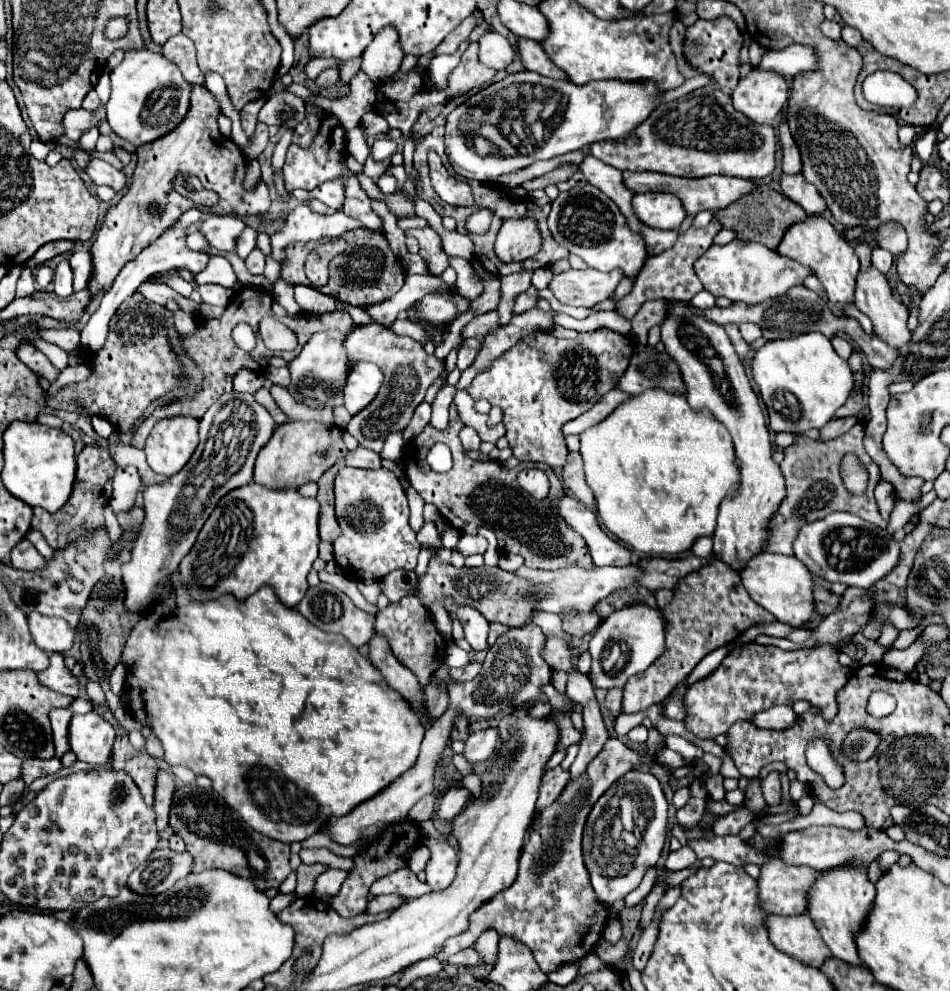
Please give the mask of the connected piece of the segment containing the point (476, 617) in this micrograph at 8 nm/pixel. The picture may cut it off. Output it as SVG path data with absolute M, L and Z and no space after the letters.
M446 602L446 610L452 614L456 614L462 622L462 628L464 628L464 638L468 640L468 644L472 646L474 652L480 652L480 650L486 650L488 648L488 620L486 618L480 618L480 614L476 614L476 610L468 610L468 606L454 606L452 608L452 602Z

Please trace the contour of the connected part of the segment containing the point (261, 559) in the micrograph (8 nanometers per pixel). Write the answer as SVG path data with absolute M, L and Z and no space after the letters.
M254 482L242 486L240 490L232 490L232 494L226 494L218 502L216 510L212 510L198 534L196 544L182 558L178 568L180 584L188 588L188 596L194 602L210 602L224 594L244 600L268 584L284 606L296 608L308 590L306 576L312 568L312 562L318 558L318 512L320 506L316 498L302 498L298 490L266 490Z

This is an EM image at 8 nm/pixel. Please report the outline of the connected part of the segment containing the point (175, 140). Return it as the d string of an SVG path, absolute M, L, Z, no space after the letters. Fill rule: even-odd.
M194 86L192 110L188 112L188 118L184 118L184 122L176 130L172 130L172 134L160 138L160 142L140 146L136 150L138 166L132 178L132 186L128 188L126 196L118 202L118 206L106 212L104 224L96 232L96 242L92 246L94 276L88 286L92 294L98 294L98 290L110 286L124 264L134 260L146 246L150 246L166 230L170 230L186 210L198 206L192 200L182 198L178 192L174 192L172 180L176 178L178 172L190 172L198 176L206 190L214 190L220 196L220 202L212 208L200 206L202 212L232 214L232 216L266 214L266 210L270 208L268 188L264 186L264 182L260 182L254 192L242 188L246 158L242 156L240 148L234 142L224 142L224 136L220 134L216 122L218 116L220 116L220 106L216 98L206 88ZM152 202L160 202L160 206L164 206L164 218L152 218L152 214L148 212L148 206Z

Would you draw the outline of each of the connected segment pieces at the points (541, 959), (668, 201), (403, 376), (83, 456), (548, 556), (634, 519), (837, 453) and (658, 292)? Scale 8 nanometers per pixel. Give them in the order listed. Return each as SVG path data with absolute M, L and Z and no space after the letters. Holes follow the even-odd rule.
M608 738L598 756L588 764L586 772L570 780L564 792L550 806L536 810L536 822L532 822L528 842L522 848L514 884L496 894L492 902L486 902L486 906L480 906L480 910L472 914L468 930L456 938L450 938L438 960L444 962L448 956L470 948L480 934L490 928L498 932L498 938L508 936L530 948L538 968L544 974L556 972L560 966L574 964L590 954L600 940L600 936L592 934L602 934L608 922L608 908L592 890L582 858L582 830L596 800L620 776L640 766L642 760L642 754L636 754L616 738Z
M664 192L634 194L632 206L644 224L660 230L678 230L686 218L686 210L680 198Z
M378 324L356 326L346 338L346 350L350 358L358 358L358 362L374 362L384 370L384 386L380 388L380 394L374 398L372 406L356 414L346 426L346 432L350 432L360 446L382 452L382 438L408 426L416 406L424 400L428 386L442 374L444 362L426 354L426 350L416 340L408 336L396 336Z
M98 444L84 446L84 450L78 454L76 460L78 460L78 472L76 472L78 476L76 476L76 486L74 486L68 506L64 506L64 510L60 510L60 514L44 514L44 510L34 510L32 528L40 530L44 534L44 538L48 540L52 550L62 550L68 544L76 542L80 538L80 532L84 532L86 526L92 526L90 522L96 522L96 526L102 526L104 524L104 516L102 516L104 506L112 498L112 478L116 472L116 464L110 458L110 454L106 452L106 448L102 448Z
M452 404L450 424L446 430L436 430L432 426L426 426L418 438L414 438L404 446L402 464L406 464L406 476L410 480L410 486L424 498L424 502L434 504L444 516L444 520L460 532L474 534L478 526L492 528L498 536L498 546L504 546L506 552L520 554L526 566L540 570L558 570L564 566L578 564L580 568L592 570L594 564L584 538L576 534L558 514L558 500L566 496L566 488L562 486L556 472L550 466L534 462L520 462L518 468L506 468L504 464L498 464L494 460L482 462L466 458L458 438L462 426L464 422L458 416L456 404ZM436 442L444 442L452 452L454 468L448 474L438 474L426 464L426 454ZM524 468L540 468L550 478L550 494L544 500L536 500L528 492L518 488L516 474L518 470Z
M644 390L644 394L632 396L604 422L584 430L580 434L580 454L584 458L586 482L594 490L604 526L618 540L644 554L682 554L692 548L696 538L712 536L720 502L736 494L740 486L728 430L706 414L696 414L684 396L664 390Z
M856 422L850 432L842 434L836 440L818 442L818 440L798 436L796 444L788 446L784 450L784 460L780 464L780 470L786 478L788 494L786 494L780 510L776 512L776 518L770 522L770 540L768 540L766 552L792 554L792 542L794 542L796 534L800 532L800 526L804 526L804 522L814 522L818 518L824 518L832 512L850 512L850 514L860 516L862 520L872 522L880 528L888 526L888 522L880 516L876 500L874 500L874 488L880 482L880 470L878 470L876 462L872 462L872 458L864 450L862 438L864 438L864 426L860 422ZM846 454L858 456L858 460L862 464L866 464L866 468L868 468L868 488L864 490L862 496L850 494L842 484L840 462Z
M712 218L712 222L706 228L694 228L694 226L690 226L684 234L678 236L676 246L672 246L670 250L666 250L666 252L662 252L658 256L648 258L646 266L642 268L642 272L638 274L638 278L634 282L632 292L618 302L618 312L622 316L626 316L626 318L632 318L640 310L640 306L644 302L658 300L658 298L670 300L670 302L672 300L690 302L692 296L702 290L702 284L698 282L698 276L694 274L694 262L712 246L712 240L714 240L714 236L720 230L722 230L722 226L720 226L720 222L716 218Z

